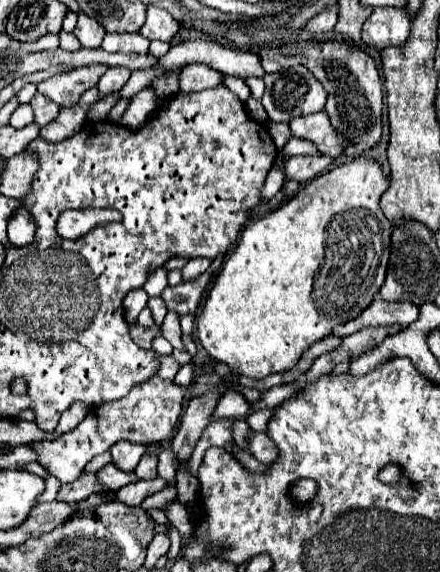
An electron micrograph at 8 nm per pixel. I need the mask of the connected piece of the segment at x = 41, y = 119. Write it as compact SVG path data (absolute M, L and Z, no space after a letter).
M36 93L32 97L30 105L34 109L34 123L38 127L44 127L44 125L52 123L58 117L58 113L60 113L60 107L56 103L52 103L48 97L44 97L42 93Z

